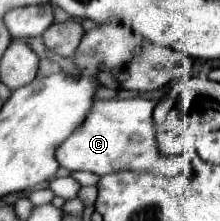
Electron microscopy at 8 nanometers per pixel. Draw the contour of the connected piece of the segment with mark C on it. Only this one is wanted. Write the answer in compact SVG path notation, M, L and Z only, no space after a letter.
M96 99L92 103L90 115L78 131L74 131L56 151L56 159L60 167L66 167L68 171L90 171L96 175L106 175L122 169L134 169L134 171L152 171L156 175L176 175L184 167L190 171L190 159L186 163L184 157L174 157L166 161L156 149L154 141L154 123L152 123L152 111L156 107L158 99L110 99L100 101Z

